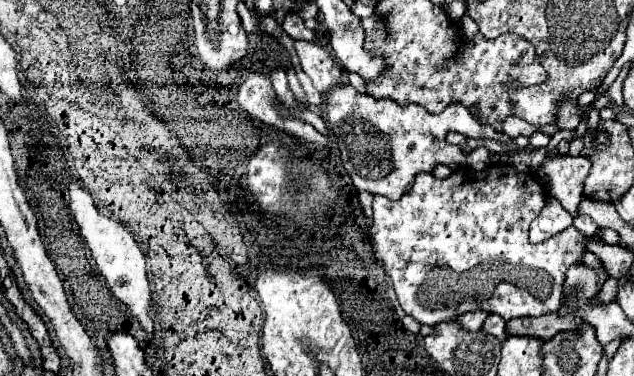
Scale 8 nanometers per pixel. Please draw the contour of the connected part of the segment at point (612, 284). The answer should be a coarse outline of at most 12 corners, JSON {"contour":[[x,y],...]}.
{"contour":[[609,277],[598,294],[602,303],[615,301],[617,279]]}

